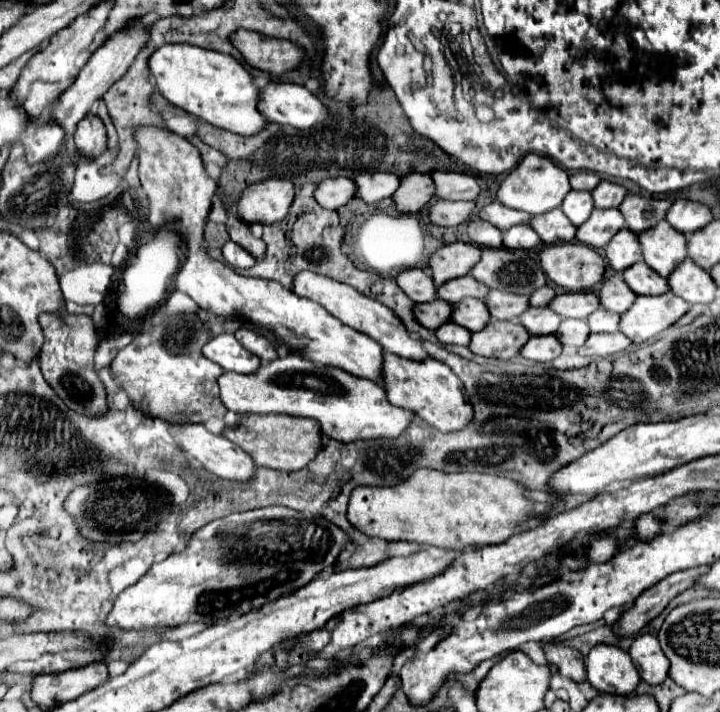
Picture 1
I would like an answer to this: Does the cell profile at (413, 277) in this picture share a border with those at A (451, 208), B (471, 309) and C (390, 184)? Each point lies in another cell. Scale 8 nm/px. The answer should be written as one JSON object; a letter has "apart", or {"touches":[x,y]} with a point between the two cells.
{"A":"apart","B":"apart","C":"apart"}

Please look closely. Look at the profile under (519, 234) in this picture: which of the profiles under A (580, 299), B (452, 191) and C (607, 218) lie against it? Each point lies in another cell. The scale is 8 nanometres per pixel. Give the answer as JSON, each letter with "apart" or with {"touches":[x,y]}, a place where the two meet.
{"A":"apart","B":"apart","C":"apart"}

